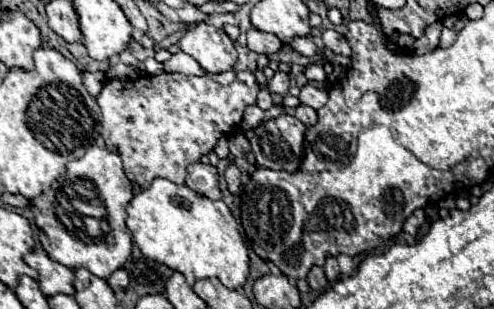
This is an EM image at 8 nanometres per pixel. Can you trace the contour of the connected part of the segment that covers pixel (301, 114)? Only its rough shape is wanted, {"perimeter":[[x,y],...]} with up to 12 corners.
{"perimeter":[[299,105],[295,117],[303,125],[313,125],[317,121],[317,111]]}

